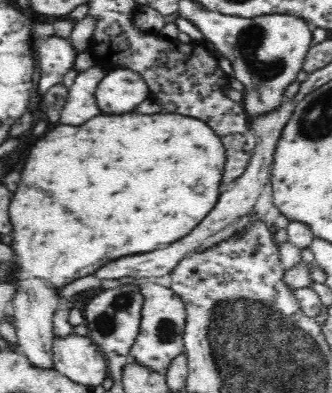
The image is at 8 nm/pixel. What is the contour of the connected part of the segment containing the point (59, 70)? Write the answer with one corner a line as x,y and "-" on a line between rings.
57,36
37,39
35,50
41,74
38,89
42,95
55,84
61,84
69,71
74,69
79,50
70,37

